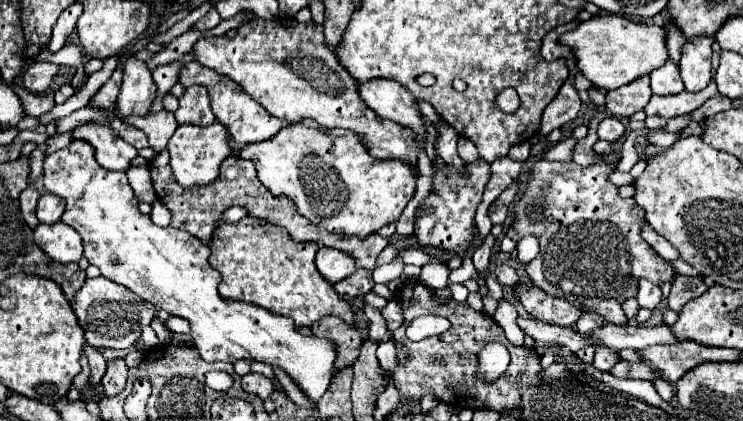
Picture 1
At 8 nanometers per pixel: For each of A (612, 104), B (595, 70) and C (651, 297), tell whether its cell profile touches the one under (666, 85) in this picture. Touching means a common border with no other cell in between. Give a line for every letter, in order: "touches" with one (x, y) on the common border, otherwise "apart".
A: touches (649, 84)
B: touches (660, 66)
C: apart

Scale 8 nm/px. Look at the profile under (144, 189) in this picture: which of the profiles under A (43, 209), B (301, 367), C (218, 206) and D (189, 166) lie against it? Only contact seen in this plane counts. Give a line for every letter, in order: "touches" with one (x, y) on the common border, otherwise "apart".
A: apart
B: touches (130, 186)
C: touches (151, 181)
D: apart

